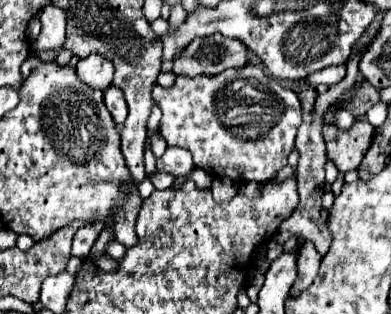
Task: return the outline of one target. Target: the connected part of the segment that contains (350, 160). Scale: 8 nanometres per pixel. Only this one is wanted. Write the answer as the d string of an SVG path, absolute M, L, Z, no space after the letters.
M356 119L354 127L348 131L340 131L336 125L324 123L322 125L322 135L326 141L326 151L328 159L332 159L338 167L338 171L346 173L350 169L358 169L366 149L372 145L372 135L374 127L366 119Z

